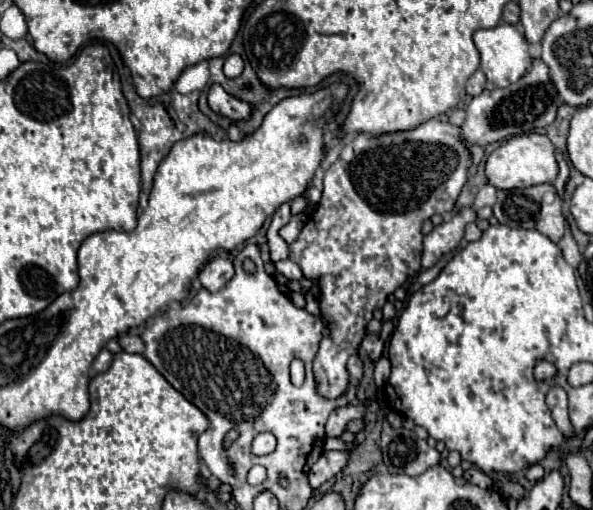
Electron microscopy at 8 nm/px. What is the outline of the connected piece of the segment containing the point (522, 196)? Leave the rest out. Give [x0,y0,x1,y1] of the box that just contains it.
[494,184,554,228]

